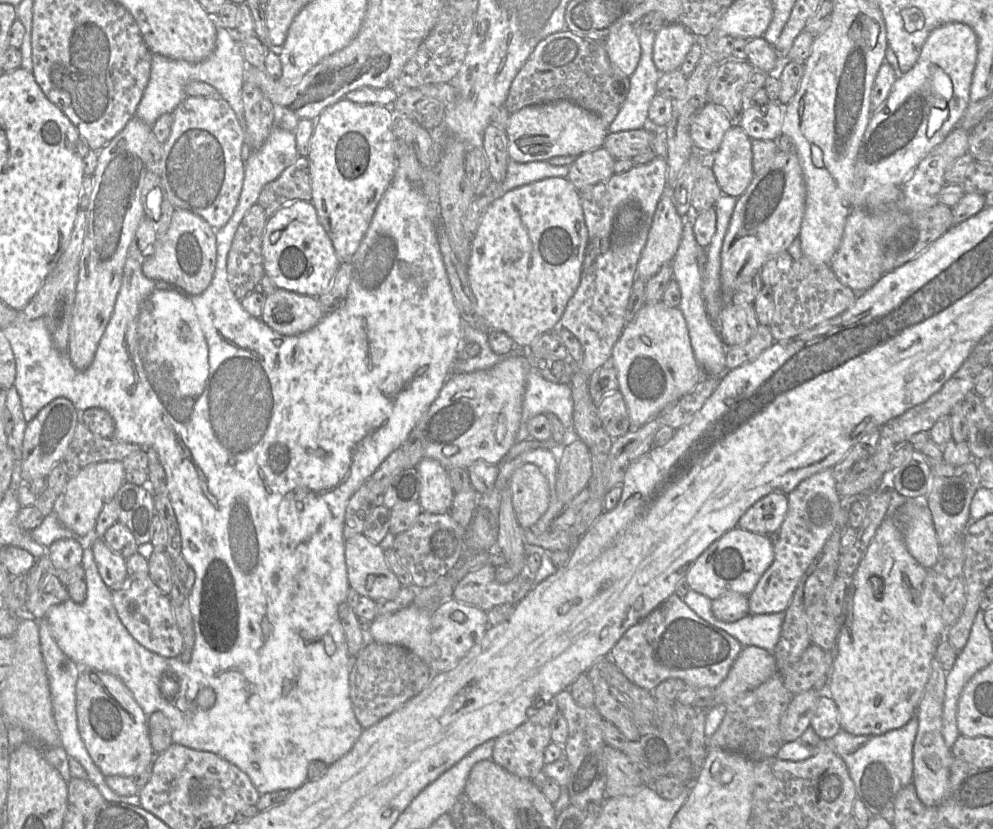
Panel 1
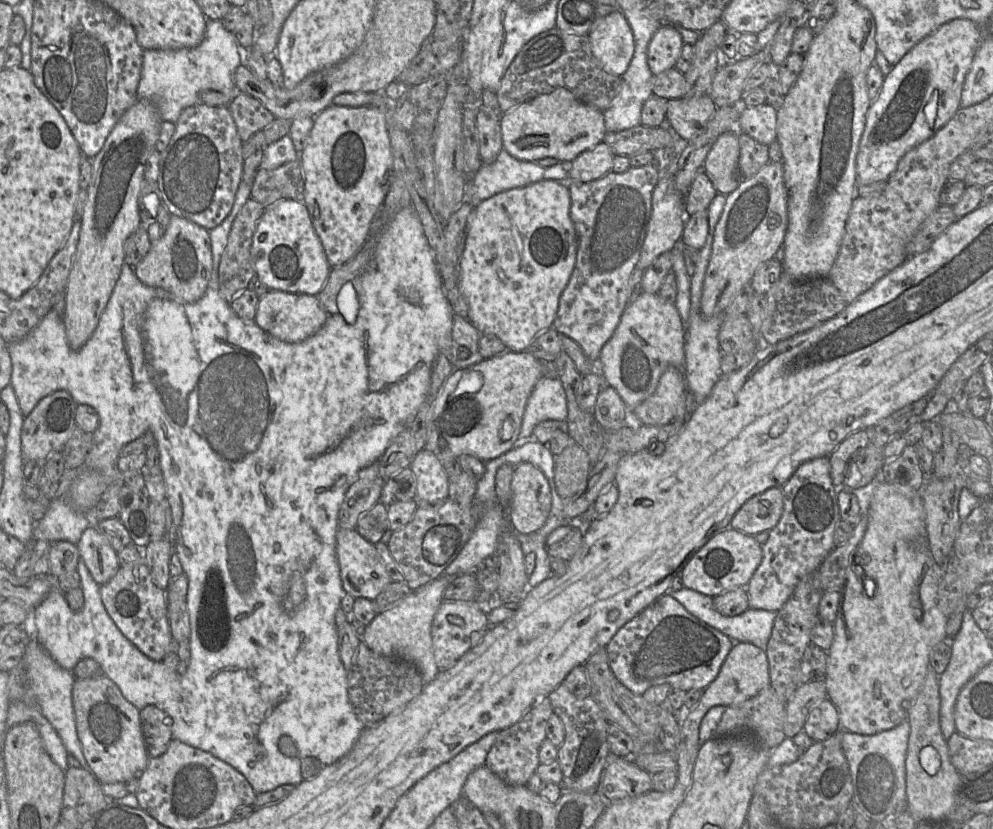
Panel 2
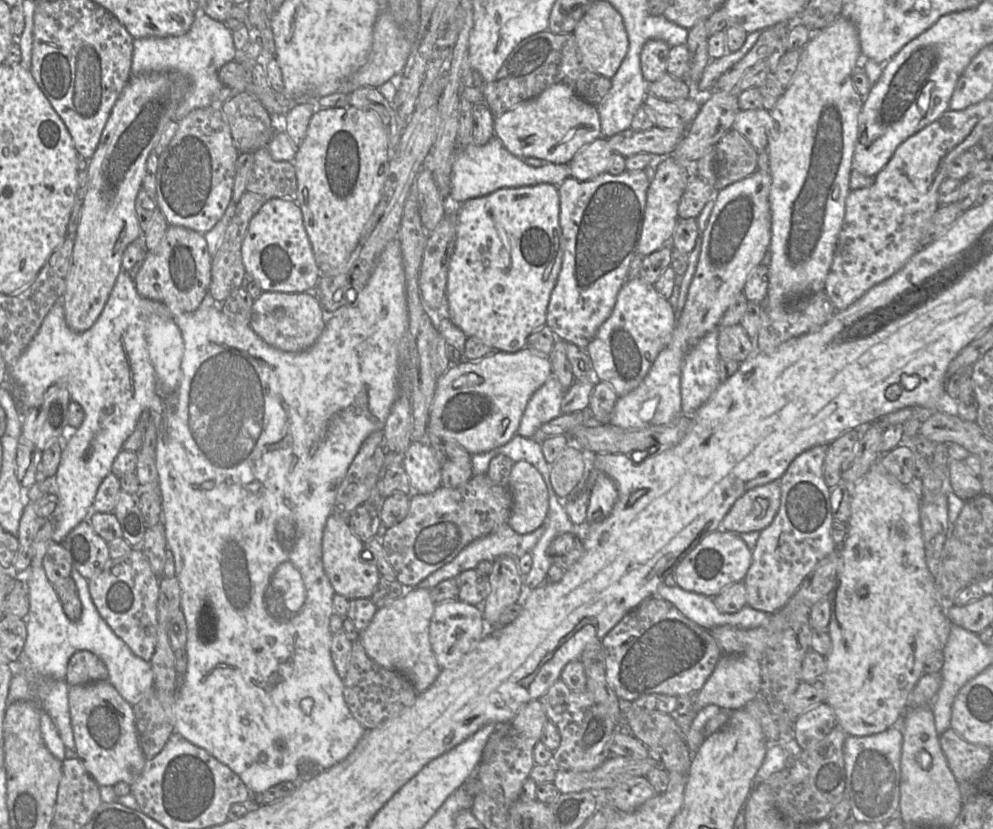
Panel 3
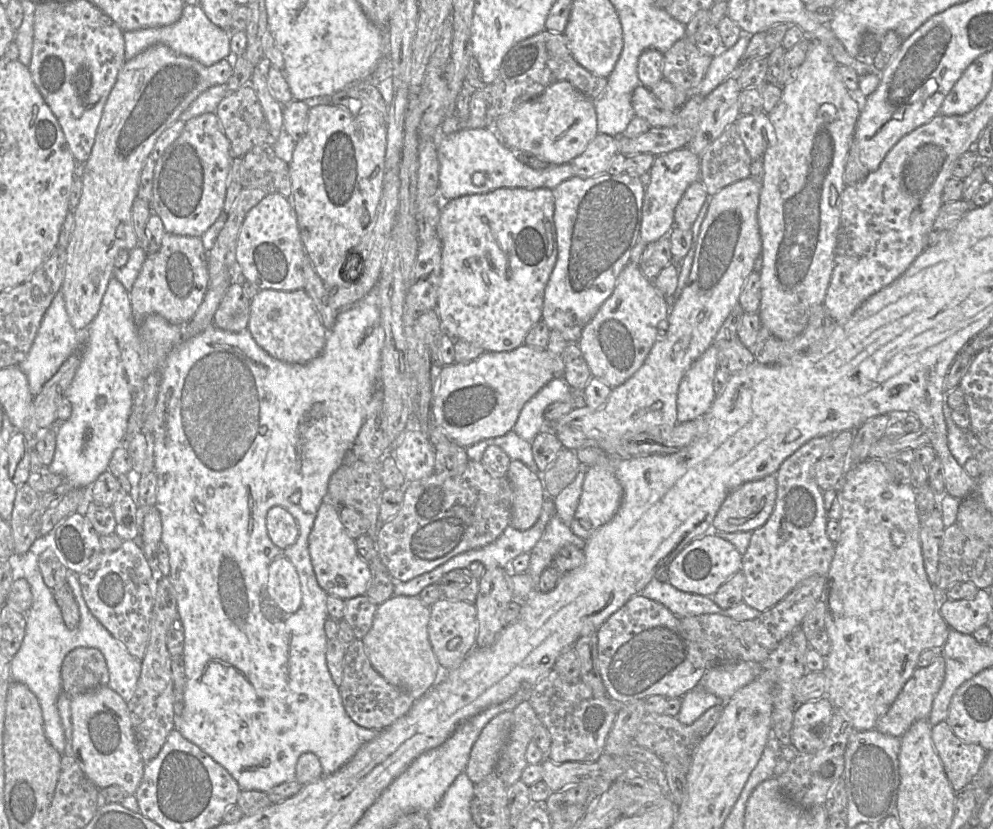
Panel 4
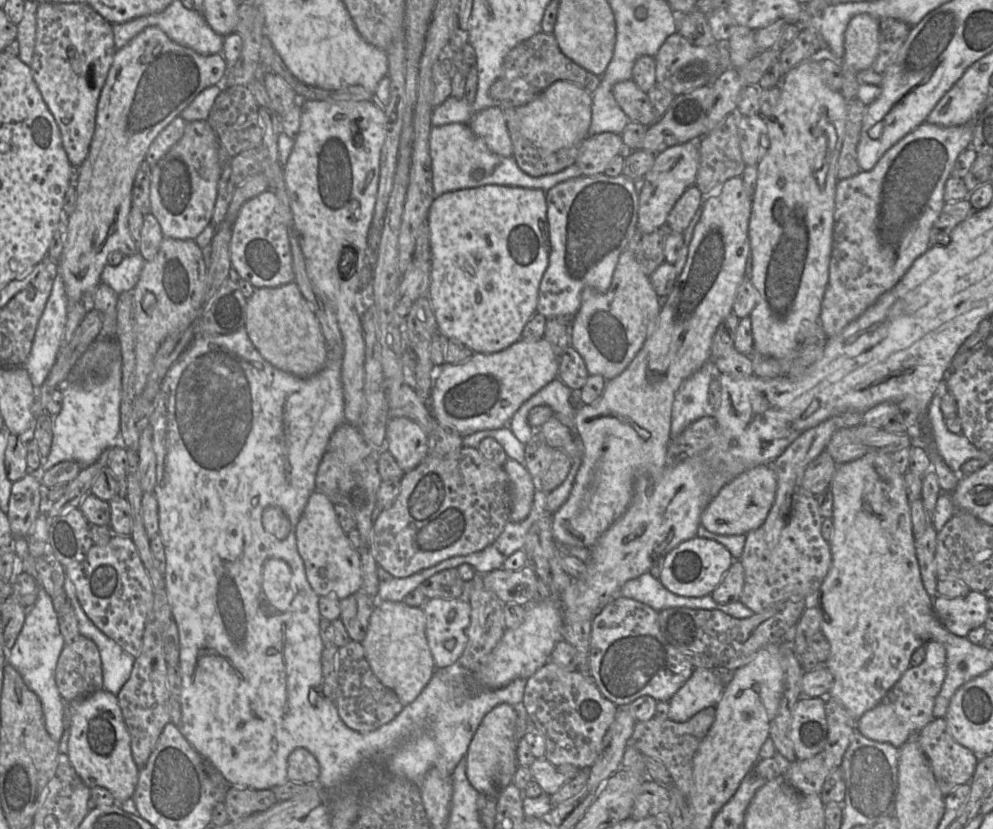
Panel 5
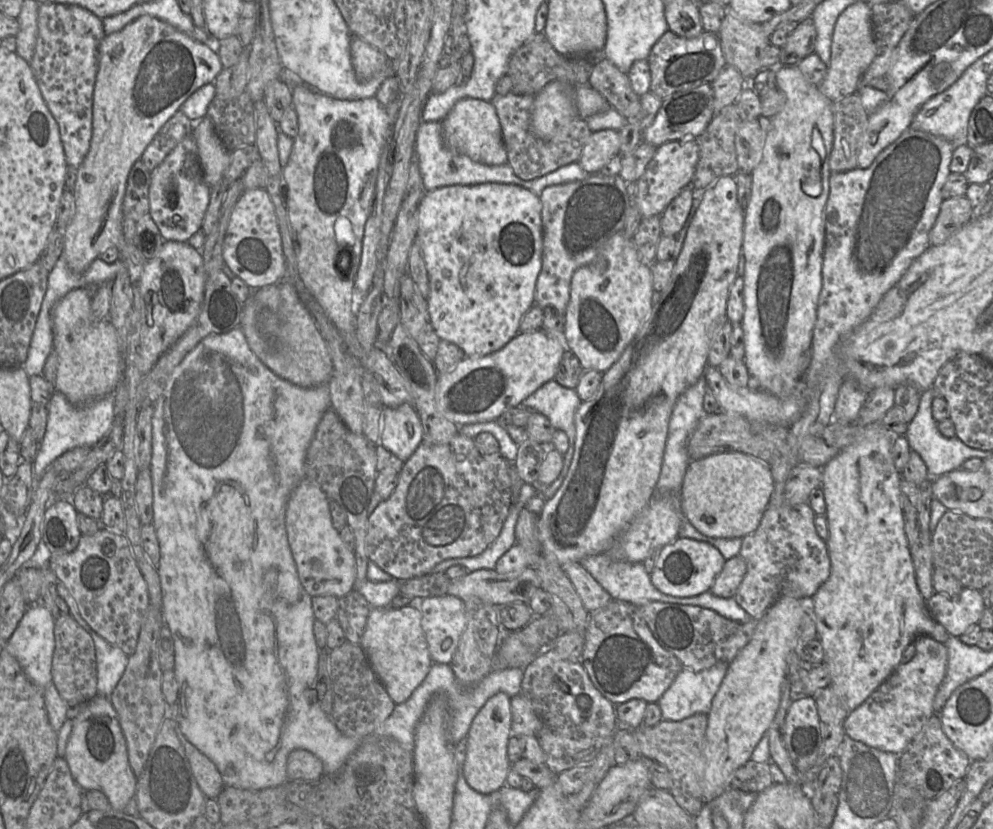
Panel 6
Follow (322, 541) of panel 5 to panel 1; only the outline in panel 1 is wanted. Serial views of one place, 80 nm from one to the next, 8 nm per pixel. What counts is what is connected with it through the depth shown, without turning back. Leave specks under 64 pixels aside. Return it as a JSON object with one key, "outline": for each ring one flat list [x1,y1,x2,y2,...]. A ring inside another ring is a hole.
{"outline":[[358,534,345,540,344,547,350,588,357,591,361,596,369,597,374,601,391,599,396,596,402,585,389,567,384,550,380,545,372,542,363,534]]}

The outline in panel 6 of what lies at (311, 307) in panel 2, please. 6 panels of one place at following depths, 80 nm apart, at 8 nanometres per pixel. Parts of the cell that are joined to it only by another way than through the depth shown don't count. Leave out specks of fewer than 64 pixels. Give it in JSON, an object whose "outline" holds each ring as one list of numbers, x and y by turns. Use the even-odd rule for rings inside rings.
{"outline":[[289,280,252,289,240,327,255,355,277,376,303,388,329,384,333,364,317,324]]}

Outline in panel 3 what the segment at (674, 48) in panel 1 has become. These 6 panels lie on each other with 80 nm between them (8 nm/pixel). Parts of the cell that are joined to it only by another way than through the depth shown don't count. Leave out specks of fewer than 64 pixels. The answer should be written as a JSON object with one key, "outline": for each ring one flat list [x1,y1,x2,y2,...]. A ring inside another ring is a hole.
{"outline":[[651,39,645,43,640,55,640,66,644,79,652,83,660,79,667,68,670,46,660,39]]}

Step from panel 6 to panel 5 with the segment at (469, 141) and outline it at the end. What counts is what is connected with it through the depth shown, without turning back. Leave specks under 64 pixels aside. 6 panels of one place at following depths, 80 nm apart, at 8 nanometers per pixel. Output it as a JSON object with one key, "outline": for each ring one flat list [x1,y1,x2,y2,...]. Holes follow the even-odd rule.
{"outline":[[493,105,472,115,467,123,468,127,478,138,482,139,488,149,504,157,512,156,512,143,507,130,506,121,501,108]]}

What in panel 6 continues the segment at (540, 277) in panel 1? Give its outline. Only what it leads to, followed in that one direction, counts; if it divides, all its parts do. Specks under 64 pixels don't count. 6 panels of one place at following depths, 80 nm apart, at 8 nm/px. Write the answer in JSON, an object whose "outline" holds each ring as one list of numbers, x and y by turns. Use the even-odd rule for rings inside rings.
{"outline":[[503,183,446,186,428,191,422,197,418,207,416,242,420,245,429,278,429,294,426,301,430,324,440,339,458,346,466,357,485,356,504,347,519,333,521,318,535,304,535,285,541,269,542,257,541,209,538,195,520,186]]}

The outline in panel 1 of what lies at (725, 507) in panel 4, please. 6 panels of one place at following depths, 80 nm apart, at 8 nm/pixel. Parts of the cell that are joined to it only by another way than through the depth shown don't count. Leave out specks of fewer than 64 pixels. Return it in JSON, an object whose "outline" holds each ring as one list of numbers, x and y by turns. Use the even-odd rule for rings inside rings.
{"outline":[[773,491,755,502,739,519,739,528,758,534,776,534,788,511,788,496]]}

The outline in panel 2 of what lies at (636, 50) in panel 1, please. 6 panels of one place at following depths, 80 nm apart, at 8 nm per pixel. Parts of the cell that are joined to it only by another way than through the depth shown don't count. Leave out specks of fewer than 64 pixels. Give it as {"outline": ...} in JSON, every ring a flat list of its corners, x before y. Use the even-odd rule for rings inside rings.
{"outline":[[614,11,601,18,587,37,602,68,610,74,622,76,635,49,632,30,622,12]]}

